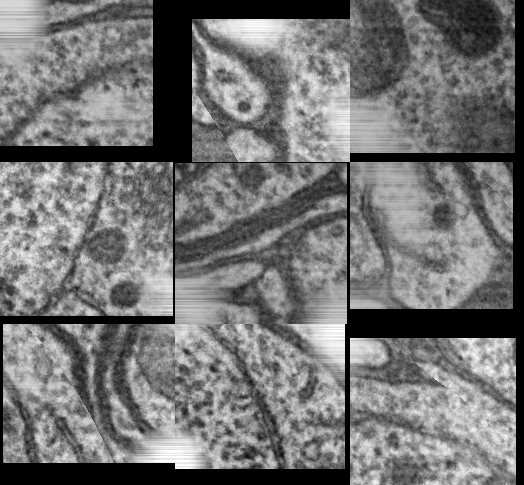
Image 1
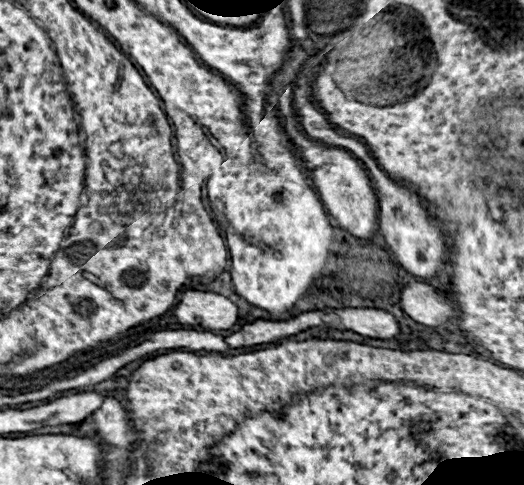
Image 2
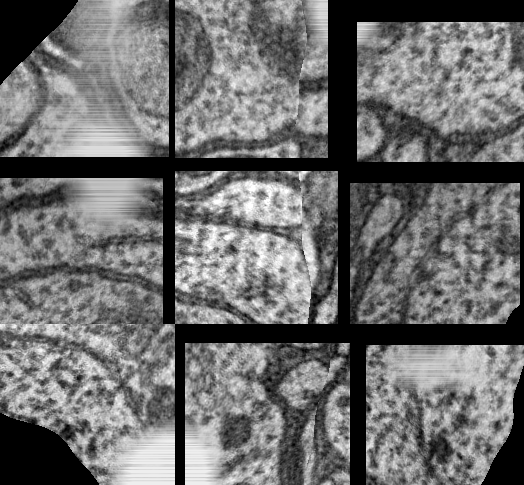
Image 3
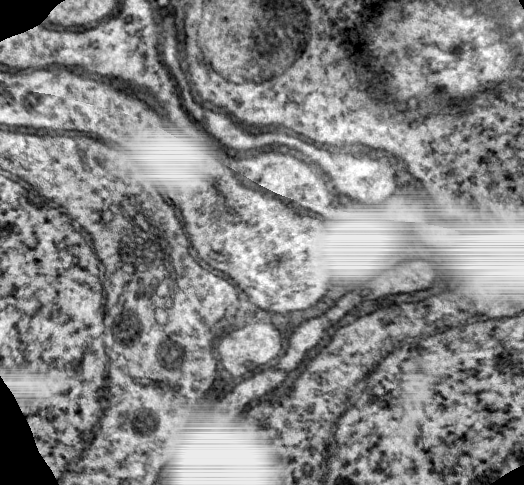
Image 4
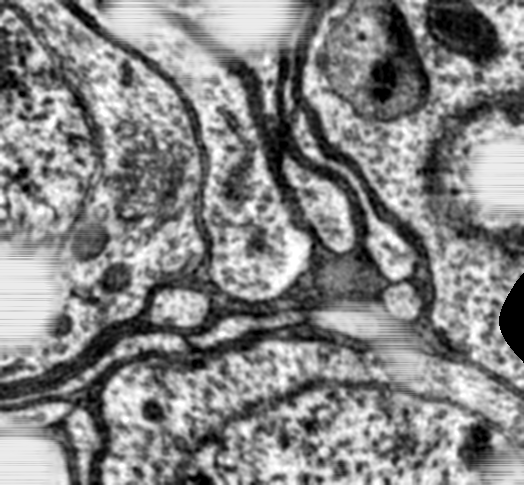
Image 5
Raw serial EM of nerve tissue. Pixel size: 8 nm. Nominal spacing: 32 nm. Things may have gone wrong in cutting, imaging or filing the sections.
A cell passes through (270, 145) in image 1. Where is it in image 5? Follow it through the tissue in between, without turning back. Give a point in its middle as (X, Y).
(403, 301)

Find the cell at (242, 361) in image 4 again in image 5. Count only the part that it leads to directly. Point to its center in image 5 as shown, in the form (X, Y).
(178, 308)

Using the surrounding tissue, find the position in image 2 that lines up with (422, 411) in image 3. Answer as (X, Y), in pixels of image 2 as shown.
(232, 435)

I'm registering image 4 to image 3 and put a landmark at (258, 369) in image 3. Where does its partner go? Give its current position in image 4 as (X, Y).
(212, 317)

